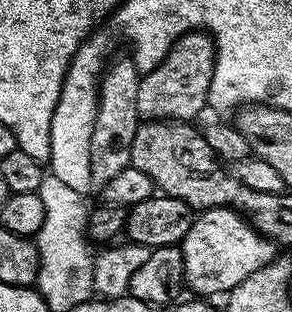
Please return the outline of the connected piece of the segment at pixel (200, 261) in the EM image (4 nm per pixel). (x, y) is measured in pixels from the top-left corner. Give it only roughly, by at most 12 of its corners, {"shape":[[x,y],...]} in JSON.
{"shape":[[228,206],[200,211],[179,245],[184,285],[228,295],[274,243]]}

